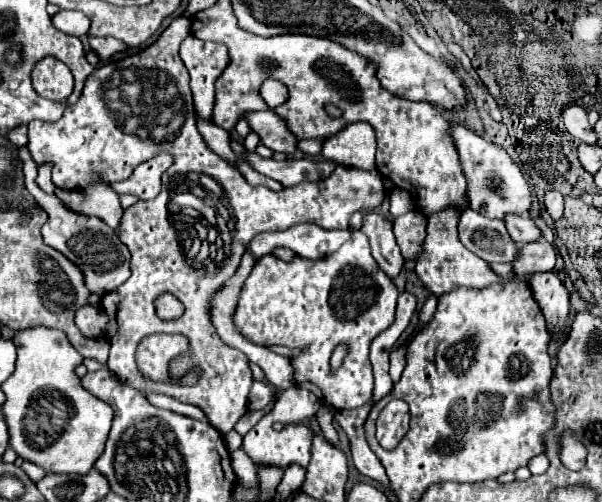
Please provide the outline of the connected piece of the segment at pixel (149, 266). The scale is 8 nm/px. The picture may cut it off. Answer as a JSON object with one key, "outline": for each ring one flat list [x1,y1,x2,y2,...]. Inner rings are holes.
{"outline":[[185,16,175,18,169,28,159,36,155,44,151,44,147,50,127,56,117,62,109,62,105,66,95,68,95,72,85,80,85,88,81,92,81,98,67,106,63,118,59,122,41,122,33,120,29,122,29,144,27,150,31,152,31,158,35,160,37,166,49,162,53,164,51,178,57,188,83,188,83,184,91,184,91,176,99,176,99,180,107,180,107,184,125,180,131,176,131,172,153,158,157,152,169,152,173,156,173,164,163,172,163,184,161,192,157,198,149,202,137,202,127,210,123,216,123,222,117,230,119,238,127,244,131,250,131,278,121,284,115,292,109,292,103,296,101,304,105,314,109,316,109,326,107,326,107,338,111,342,111,354,109,354,109,370,117,374,123,382,131,384,137,390,157,390,163,394,169,394,181,402,193,404,205,412,209,422,221,432,227,434,237,420,247,412,247,396,253,384,251,378,251,368,249,360,243,352,233,350,227,346,219,334,215,332,215,326,211,324,211,296,235,274,235,268,239,268,239,260,243,252,247,250,247,244,251,242,253,236,259,232,277,232,277,230,287,230,293,224,299,222,311,222,323,228,351,228,349,218,355,212,369,212,377,206,381,206,383,196,385,196,385,186,383,178,377,170,359,170,351,166,337,166,335,172,321,182,303,182,293,188,283,188,281,192,273,192,265,186,251,186,233,166,229,166,225,160,221,160,203,140,203,136,197,130,197,116,193,108,193,98,191,98,191,88,189,88,189,74,179,58,179,46,181,42,191,34,191,20],[115,70,125,72,125,70,151,70,155,72,161,82,169,82,169,96,163,96,165,88,161,88,161,106,153,106,153,122,151,124,141,124,137,114,133,114,123,102,121,94,117,94,117,76,113,74],[185,198,187,204,177,204,171,206,173,200],[161,294,173,294,181,304,183,304,183,316,177,320,161,320,155,312,155,300],[155,332,163,334,183,334,187,336,191,350,188,353,174,357,169,364,170,377,177,380,181,378,189,368,201,370,197,384,193,386,183,386,168,382,154,382,141,376,137,364,135,364,135,348,139,346,139,340,145,336,151,336]]}

